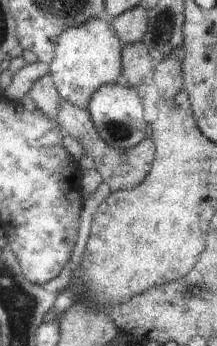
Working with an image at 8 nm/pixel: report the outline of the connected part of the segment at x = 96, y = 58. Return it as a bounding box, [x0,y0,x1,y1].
[50,16,123,110]

